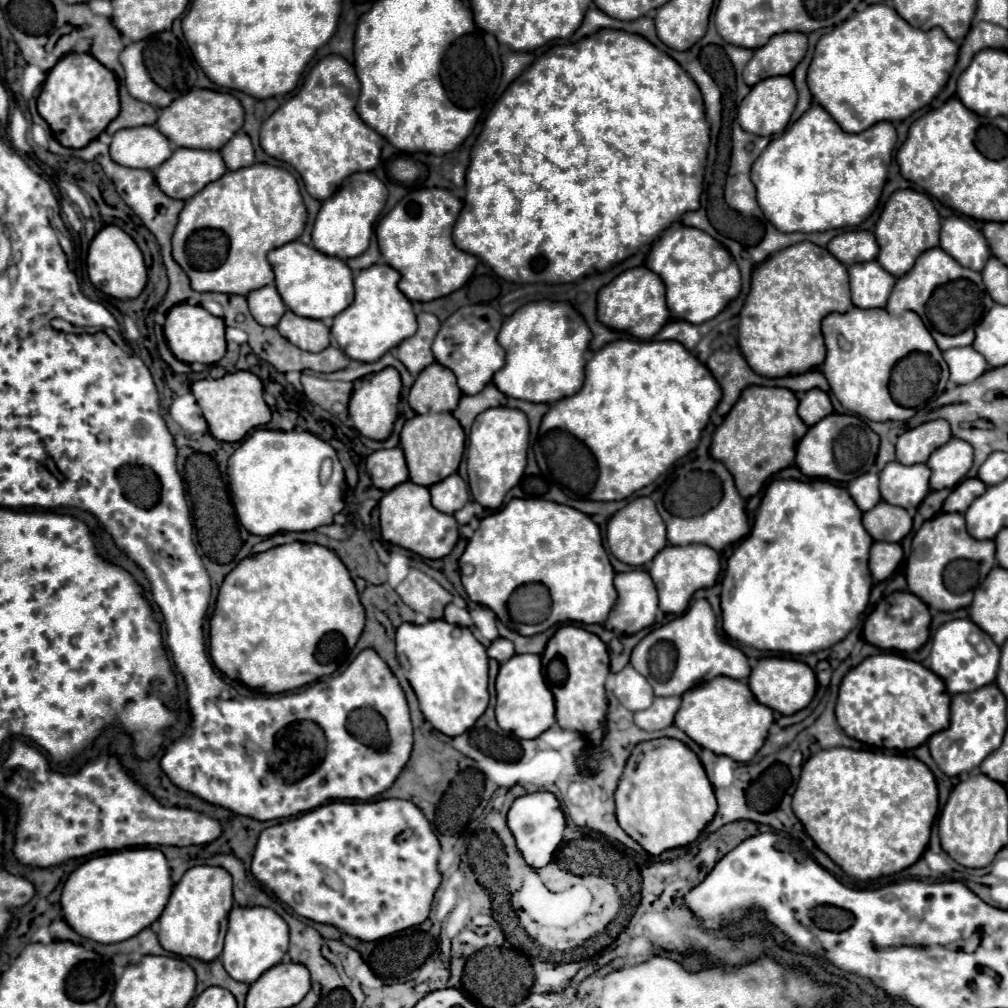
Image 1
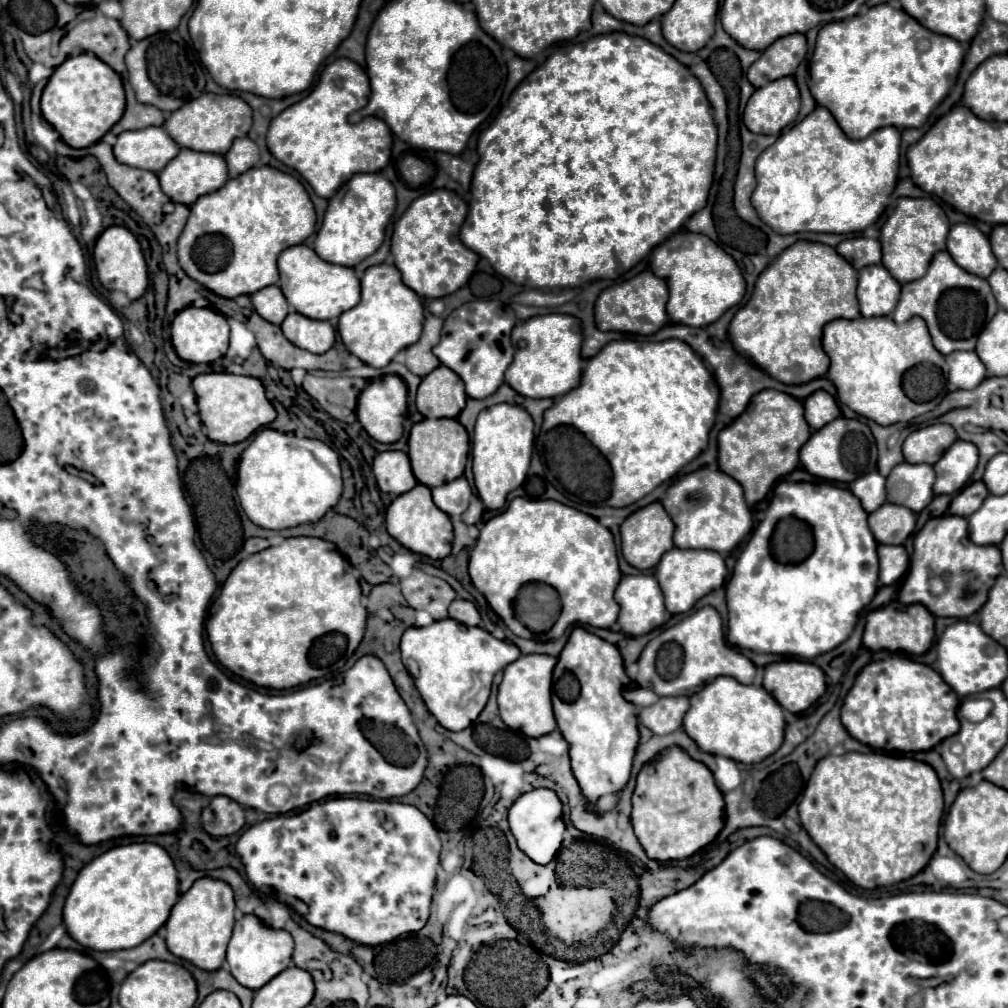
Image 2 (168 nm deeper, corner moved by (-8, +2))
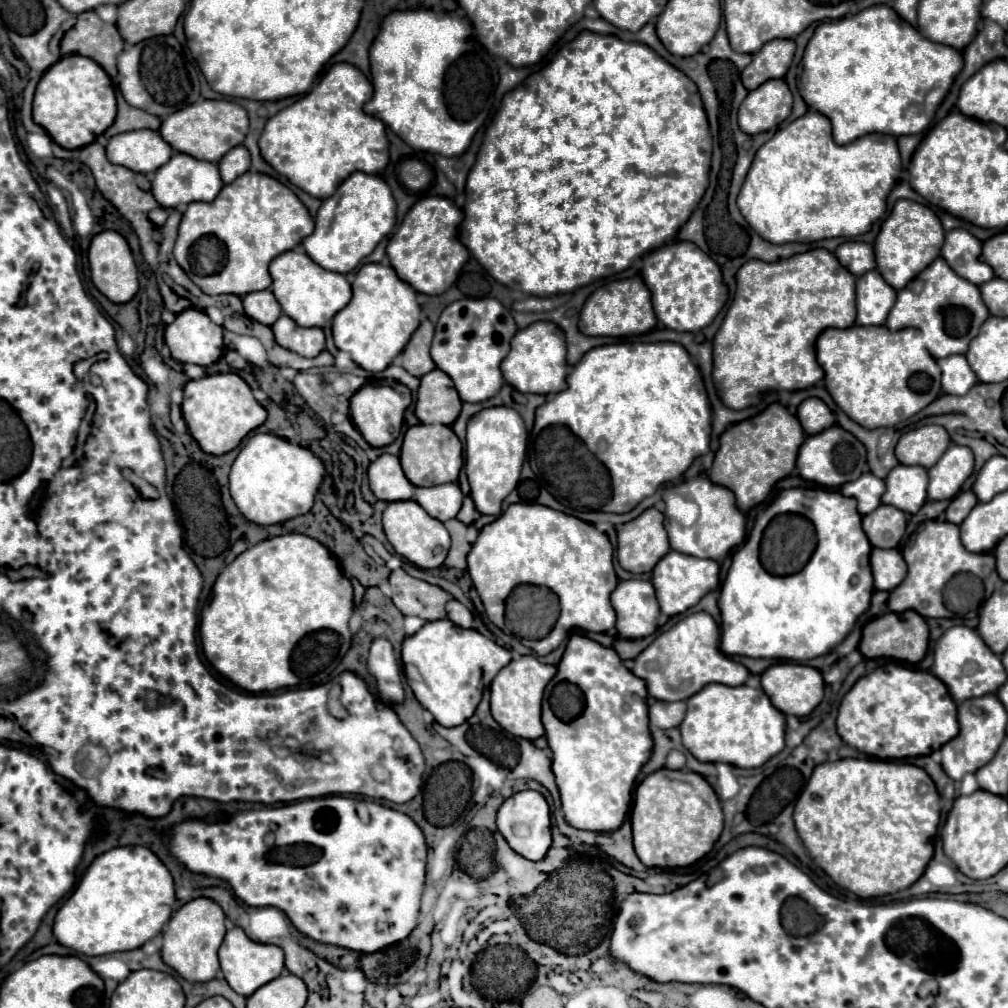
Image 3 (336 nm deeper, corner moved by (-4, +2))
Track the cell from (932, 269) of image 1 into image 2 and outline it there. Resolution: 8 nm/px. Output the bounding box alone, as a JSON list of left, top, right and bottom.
[892,251,992,355]

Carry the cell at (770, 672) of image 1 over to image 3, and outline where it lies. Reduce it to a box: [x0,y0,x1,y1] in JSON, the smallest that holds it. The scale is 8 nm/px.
[762,663,824,717]

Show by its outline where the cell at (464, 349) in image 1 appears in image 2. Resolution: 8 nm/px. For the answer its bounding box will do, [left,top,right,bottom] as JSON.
[434,299,516,399]

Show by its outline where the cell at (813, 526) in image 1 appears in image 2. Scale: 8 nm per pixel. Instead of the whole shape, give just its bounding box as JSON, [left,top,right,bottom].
[726,481,878,659]

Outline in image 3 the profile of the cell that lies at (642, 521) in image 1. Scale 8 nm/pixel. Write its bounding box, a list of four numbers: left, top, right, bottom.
[618,507,670,573]

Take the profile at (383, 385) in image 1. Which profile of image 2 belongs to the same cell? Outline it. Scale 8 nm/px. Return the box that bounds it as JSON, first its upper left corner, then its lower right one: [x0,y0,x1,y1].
[356,375,406,443]

